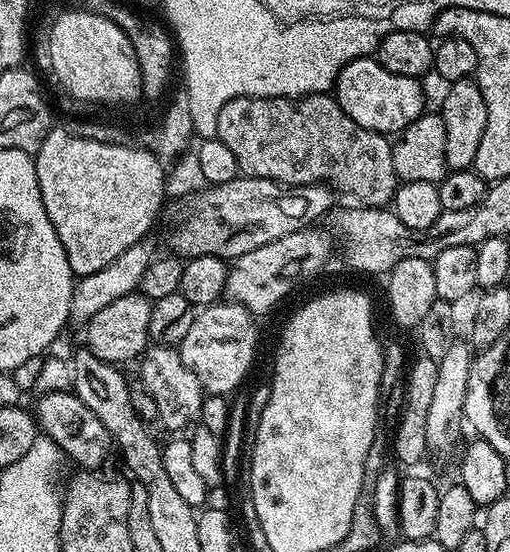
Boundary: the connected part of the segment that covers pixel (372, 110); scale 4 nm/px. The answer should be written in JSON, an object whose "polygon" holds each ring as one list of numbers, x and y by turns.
{"polygon":[[374,56,353,59,337,75,333,96,335,102,353,119,353,123,361,123,369,131,377,131,384,135,398,135,413,119,420,117,425,111,423,105,423,89,420,78,393,75,393,71,385,71]]}

